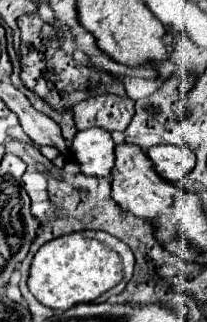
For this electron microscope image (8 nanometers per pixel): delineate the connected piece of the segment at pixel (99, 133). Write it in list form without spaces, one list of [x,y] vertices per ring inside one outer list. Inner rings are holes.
[[[92,127],[86,131],[78,131],[70,149],[80,163],[80,171],[84,175],[106,177],[114,167],[114,139],[106,129]]]

